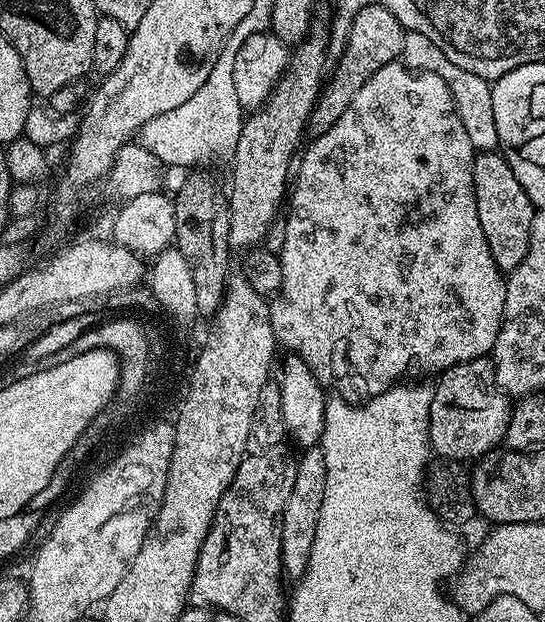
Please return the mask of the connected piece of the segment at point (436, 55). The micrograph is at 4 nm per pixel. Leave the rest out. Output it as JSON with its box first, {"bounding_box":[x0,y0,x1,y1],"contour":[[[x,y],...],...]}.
{"bounding_box":[400,33,499,152],"contour":[[[406,33],[405,42],[401,46],[400,57],[410,70],[419,70],[427,74],[439,76],[453,93],[457,104],[457,115],[463,120],[463,128],[467,128],[467,140],[471,140],[474,151],[493,152],[499,146],[499,132],[495,128],[495,108],[491,104],[493,88],[490,79],[475,76],[475,72],[467,72],[467,68],[459,68],[459,64],[451,64],[447,56],[443,56],[440,48],[435,48],[431,40],[422,34]]]}

